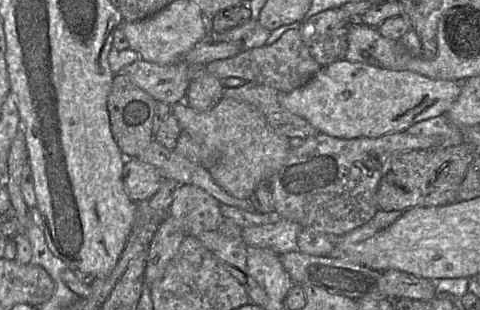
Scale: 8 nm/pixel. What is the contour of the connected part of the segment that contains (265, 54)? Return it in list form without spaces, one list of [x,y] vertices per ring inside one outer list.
[[[293,29],[285,32],[280,39],[271,45],[263,45],[250,50],[243,50],[234,57],[210,62],[204,66],[191,66],[194,70],[204,67],[207,72],[221,79],[241,78],[277,89],[280,92],[291,92],[306,85],[322,68],[310,54],[304,44],[300,31]]]

